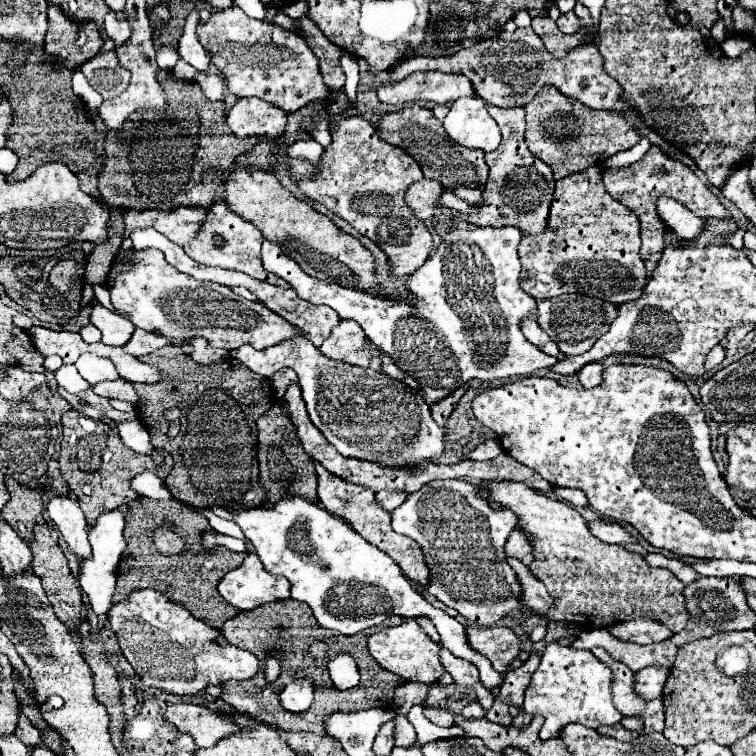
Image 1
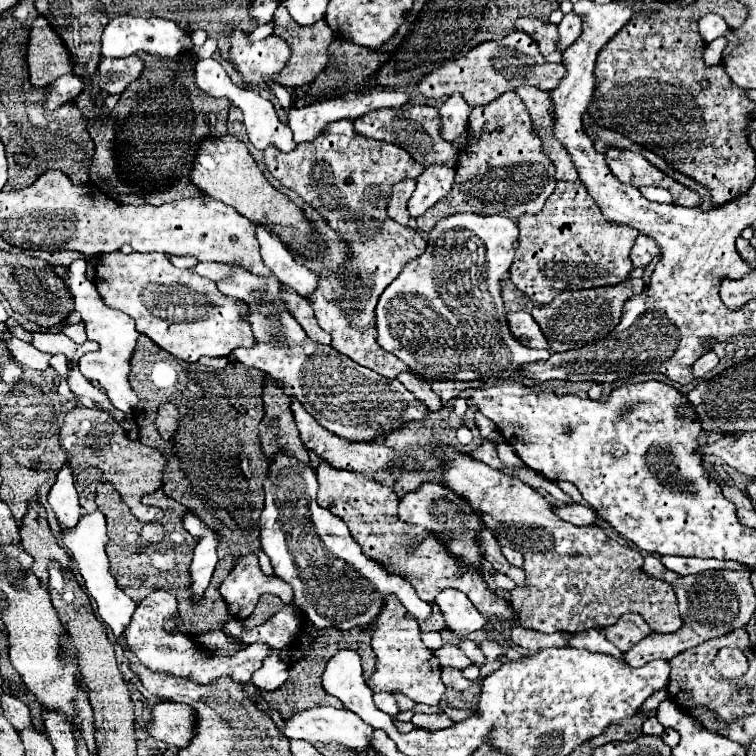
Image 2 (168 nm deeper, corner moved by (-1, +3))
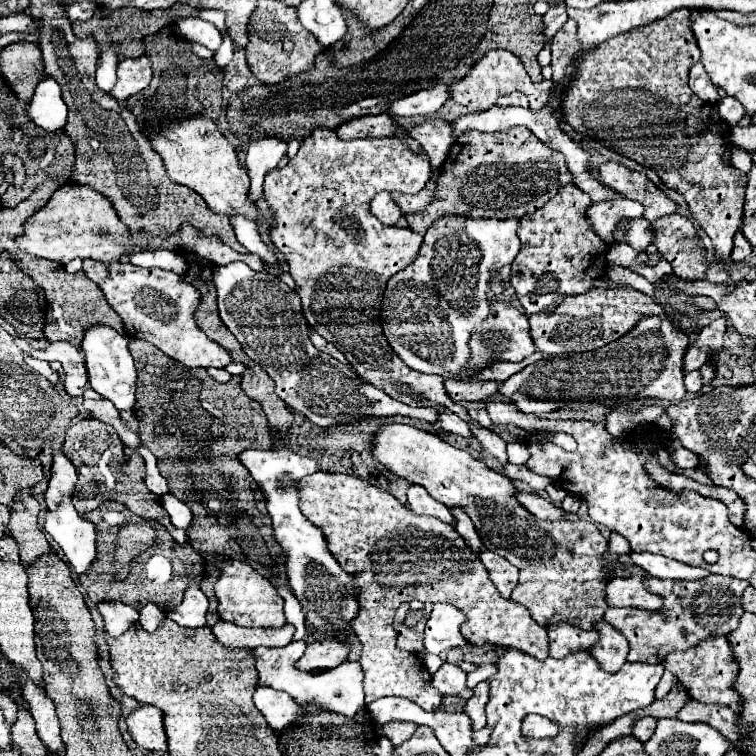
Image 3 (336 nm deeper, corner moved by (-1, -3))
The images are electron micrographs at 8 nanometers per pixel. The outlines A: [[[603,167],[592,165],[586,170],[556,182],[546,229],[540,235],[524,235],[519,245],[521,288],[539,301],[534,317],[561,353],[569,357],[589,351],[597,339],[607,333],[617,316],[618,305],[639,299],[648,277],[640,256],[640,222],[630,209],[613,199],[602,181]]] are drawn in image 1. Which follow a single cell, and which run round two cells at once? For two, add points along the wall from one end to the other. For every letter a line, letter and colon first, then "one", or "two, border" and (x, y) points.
A: two, border (543, 300), (559, 294), (579, 292), (606, 300), (617, 306)

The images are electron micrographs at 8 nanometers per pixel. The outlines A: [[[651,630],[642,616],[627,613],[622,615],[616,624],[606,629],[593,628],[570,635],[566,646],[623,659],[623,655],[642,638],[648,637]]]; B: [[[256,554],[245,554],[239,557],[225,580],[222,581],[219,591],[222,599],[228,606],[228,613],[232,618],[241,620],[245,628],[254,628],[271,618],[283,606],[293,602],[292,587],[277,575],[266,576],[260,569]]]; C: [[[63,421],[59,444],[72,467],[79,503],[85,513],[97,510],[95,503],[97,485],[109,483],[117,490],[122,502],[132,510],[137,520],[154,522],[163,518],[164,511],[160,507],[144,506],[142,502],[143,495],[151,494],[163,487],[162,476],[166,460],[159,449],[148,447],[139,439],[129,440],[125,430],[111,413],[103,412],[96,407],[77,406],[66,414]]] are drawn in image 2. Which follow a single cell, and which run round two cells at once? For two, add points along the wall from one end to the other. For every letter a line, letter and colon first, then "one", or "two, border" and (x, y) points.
A: two, border (605, 629), (604, 636), (622, 655)
B: two, border (284, 605), (274, 594), (265, 593), (257, 601), (253, 611), (241, 620)
C: one

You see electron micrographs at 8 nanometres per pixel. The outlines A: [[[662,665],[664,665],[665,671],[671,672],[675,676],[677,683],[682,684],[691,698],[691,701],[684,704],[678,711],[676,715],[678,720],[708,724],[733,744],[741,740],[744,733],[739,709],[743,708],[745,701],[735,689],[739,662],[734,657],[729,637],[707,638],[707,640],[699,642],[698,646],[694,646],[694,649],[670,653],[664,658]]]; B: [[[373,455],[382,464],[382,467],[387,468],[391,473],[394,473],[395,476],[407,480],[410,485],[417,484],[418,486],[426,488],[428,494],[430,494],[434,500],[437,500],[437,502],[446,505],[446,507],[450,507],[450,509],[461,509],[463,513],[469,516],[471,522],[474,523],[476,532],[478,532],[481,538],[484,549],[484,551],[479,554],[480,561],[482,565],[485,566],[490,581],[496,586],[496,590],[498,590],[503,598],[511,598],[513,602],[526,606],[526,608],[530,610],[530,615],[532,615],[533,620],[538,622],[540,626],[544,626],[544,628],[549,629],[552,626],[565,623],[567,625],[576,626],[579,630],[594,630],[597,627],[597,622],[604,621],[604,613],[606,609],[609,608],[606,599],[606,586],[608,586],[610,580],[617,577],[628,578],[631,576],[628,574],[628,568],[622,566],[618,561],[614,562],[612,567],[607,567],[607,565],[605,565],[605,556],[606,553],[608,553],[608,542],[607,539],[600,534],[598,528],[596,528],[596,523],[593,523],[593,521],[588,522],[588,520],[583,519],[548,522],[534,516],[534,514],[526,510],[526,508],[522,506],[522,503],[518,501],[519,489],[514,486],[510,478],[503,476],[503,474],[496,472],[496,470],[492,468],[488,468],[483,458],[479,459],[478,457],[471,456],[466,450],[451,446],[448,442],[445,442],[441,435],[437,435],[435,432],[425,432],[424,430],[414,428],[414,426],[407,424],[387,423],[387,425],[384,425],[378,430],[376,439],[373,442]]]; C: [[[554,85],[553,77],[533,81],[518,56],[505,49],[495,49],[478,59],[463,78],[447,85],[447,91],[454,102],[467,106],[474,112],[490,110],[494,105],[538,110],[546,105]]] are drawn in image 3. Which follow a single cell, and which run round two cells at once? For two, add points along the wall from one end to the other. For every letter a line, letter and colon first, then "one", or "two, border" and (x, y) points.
A: two, border (691, 700), (694, 699), (703, 703), (718, 703), (721, 706), (726, 705), (738, 711)
B: two, border (484, 550), (490, 550), (502, 555), (518, 571), (517, 584), (510, 594), (511, 597)
C: two, border (497, 104), (496, 102), (504, 94), (517, 90), (525, 95), (529, 106)

